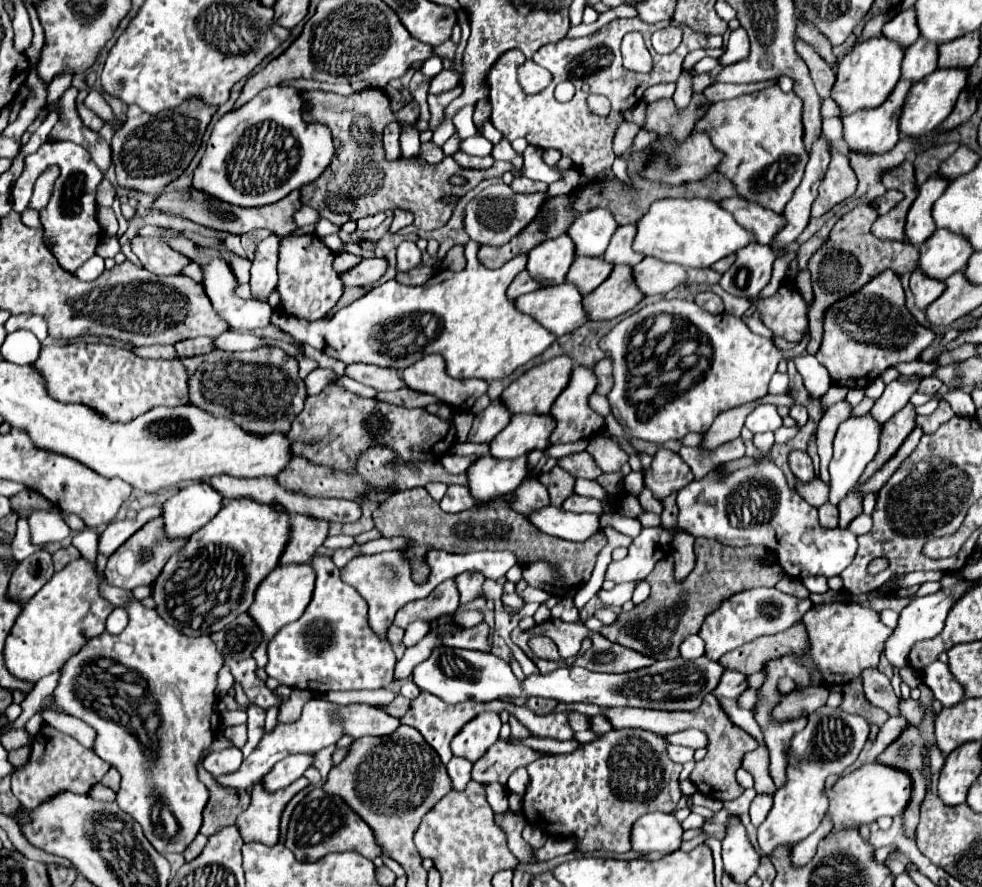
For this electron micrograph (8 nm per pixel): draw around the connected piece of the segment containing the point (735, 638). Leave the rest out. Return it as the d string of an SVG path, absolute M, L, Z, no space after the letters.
M753 588L739 592L705 618L699 630L699 636L705 642L705 656L711 660L719 660L725 652L731 652L745 642L751 642L759 636L783 632L791 628L795 622L799 622L811 606L813 602L809 598L797 598L777 588Z

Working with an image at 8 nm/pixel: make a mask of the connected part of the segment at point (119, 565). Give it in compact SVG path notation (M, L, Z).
M159 518L147 522L143 528L139 528L139 532L135 532L127 544L119 546L119 552L115 552L115 556L109 556L107 560L107 570L105 570L105 580L111 586L119 586L125 590L133 590L137 586L151 586L159 572L163 570L163 566L167 564L167 560L179 552L179 548L185 544L185 540L177 540L177 542L169 542L163 536L163 522Z

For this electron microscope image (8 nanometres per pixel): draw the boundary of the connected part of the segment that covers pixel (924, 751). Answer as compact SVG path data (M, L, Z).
M919 684L919 690L921 690L921 706L925 708L925 714L923 714L923 722L919 726L915 724L907 724L905 730L899 734L899 738L895 742L891 742L887 746L887 750L877 756L877 762L879 764L885 764L885 766L893 766L897 770L903 770L911 776L911 800L909 804L905 806L901 818L903 818L903 832L907 838L915 840L915 828L919 824L919 806L921 806L921 800L925 798L925 784L927 784L927 778L923 776L923 768L925 768L925 762L929 762L929 752L931 752L931 746L937 742L935 740L935 712L931 710L931 702L933 702L933 692L929 686L925 684Z

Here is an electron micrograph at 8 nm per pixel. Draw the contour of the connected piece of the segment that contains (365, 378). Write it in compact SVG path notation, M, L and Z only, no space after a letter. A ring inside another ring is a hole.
M349 364L345 368L345 374L379 392L391 392L391 390L405 386L399 380L397 370L393 370L393 368L379 368L379 366L371 366L371 364Z

